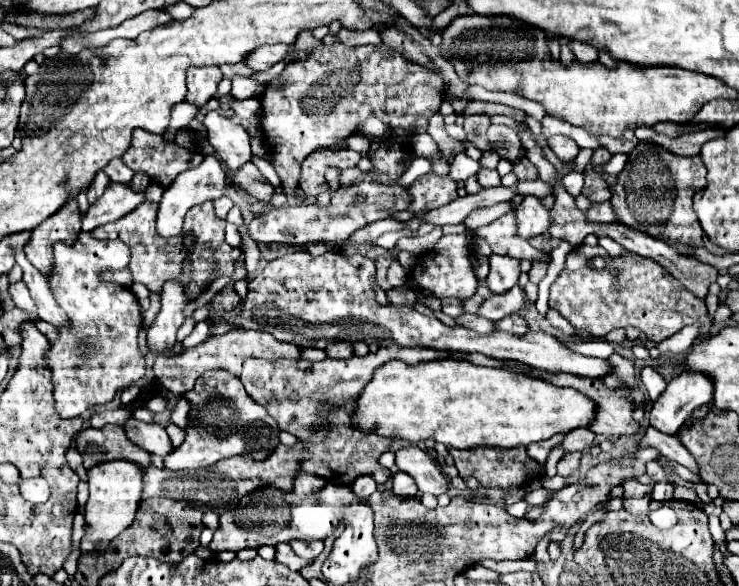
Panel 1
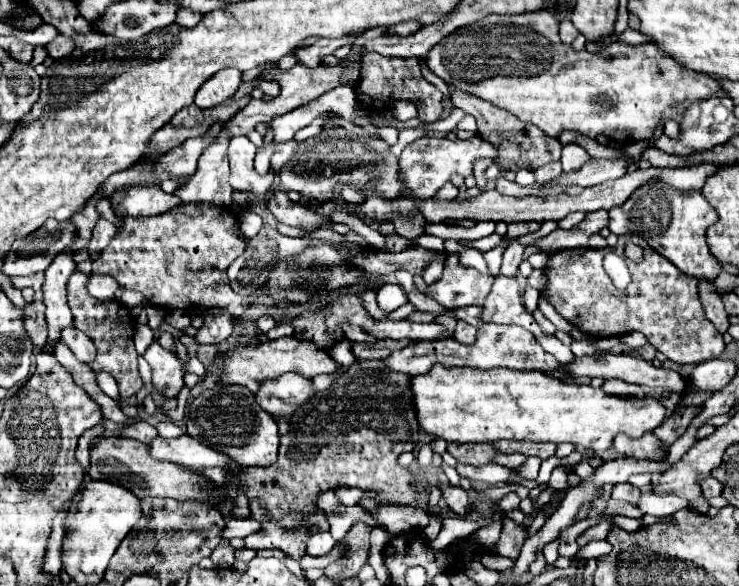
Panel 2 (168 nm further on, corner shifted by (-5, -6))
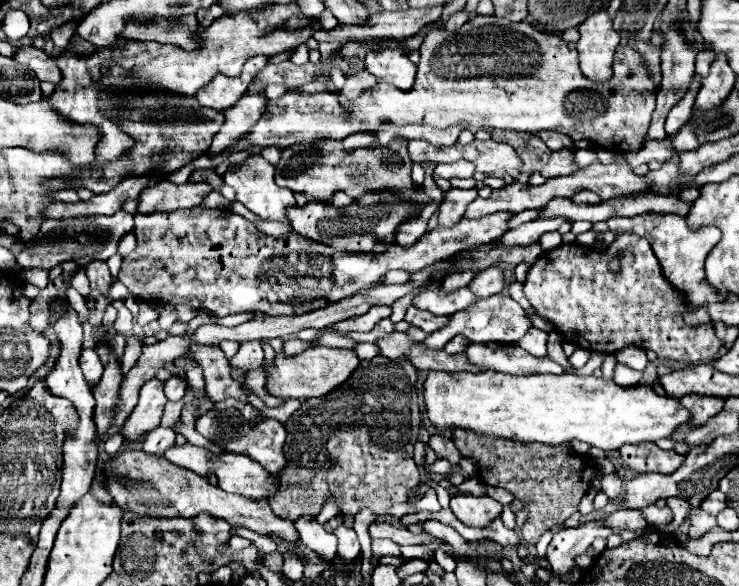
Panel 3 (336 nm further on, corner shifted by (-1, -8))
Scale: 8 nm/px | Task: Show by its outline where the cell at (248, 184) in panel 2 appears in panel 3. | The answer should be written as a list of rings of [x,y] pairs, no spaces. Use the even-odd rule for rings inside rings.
[[[250,154],[240,164],[232,164],[224,174],[224,182],[236,190],[236,200],[242,202],[250,212],[258,214],[264,220],[278,220],[278,222],[288,224],[286,208],[296,204],[294,194],[288,188],[282,190],[280,186],[276,186],[276,182],[274,182],[274,166],[268,160],[264,160],[260,154]]]

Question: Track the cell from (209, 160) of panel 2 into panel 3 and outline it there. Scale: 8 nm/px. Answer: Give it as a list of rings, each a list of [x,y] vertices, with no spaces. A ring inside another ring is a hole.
[[[244,96],[234,108],[228,108],[224,112],[226,120],[220,128],[220,132],[212,140],[212,150],[208,150],[208,158],[216,158],[218,154],[226,152],[230,144],[238,142],[248,130],[260,120],[260,116],[266,110],[268,100],[264,96]]]

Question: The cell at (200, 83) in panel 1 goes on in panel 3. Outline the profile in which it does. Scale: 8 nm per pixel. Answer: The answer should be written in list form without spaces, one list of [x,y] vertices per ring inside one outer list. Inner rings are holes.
[[[254,56],[254,58],[248,58],[248,62],[244,64],[244,68],[242,68],[242,72],[238,76],[228,78],[224,74],[218,74],[208,86],[198,90],[196,98],[198,98],[200,106],[214,108],[214,110],[226,110],[226,108],[234,106],[238,102],[238,98],[246,94],[252,78],[266,64],[268,64],[268,58]]]

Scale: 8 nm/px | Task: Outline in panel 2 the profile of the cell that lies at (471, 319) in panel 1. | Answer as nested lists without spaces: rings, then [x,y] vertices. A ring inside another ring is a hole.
[[[458,320],[456,330],[454,330],[452,336],[458,342],[462,342],[462,344],[472,344],[472,340],[476,340],[476,328],[470,326],[470,324],[466,324],[466,322],[462,322],[462,320]]]

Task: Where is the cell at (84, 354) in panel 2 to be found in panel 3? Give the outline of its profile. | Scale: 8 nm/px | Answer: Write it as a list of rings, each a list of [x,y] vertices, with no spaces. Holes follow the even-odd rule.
[[[82,348],[80,366],[84,370],[84,378],[86,378],[88,384],[96,384],[100,380],[104,366],[102,366],[102,362],[100,362],[100,358],[98,358],[94,348]]]

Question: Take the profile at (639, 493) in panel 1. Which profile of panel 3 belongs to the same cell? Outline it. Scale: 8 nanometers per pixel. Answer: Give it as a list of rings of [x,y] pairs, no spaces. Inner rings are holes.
[[[668,498],[666,504],[668,504],[668,508],[674,514],[674,526],[676,526],[676,522],[682,522],[684,516],[686,516],[686,512],[690,510],[690,504],[684,498]]]

